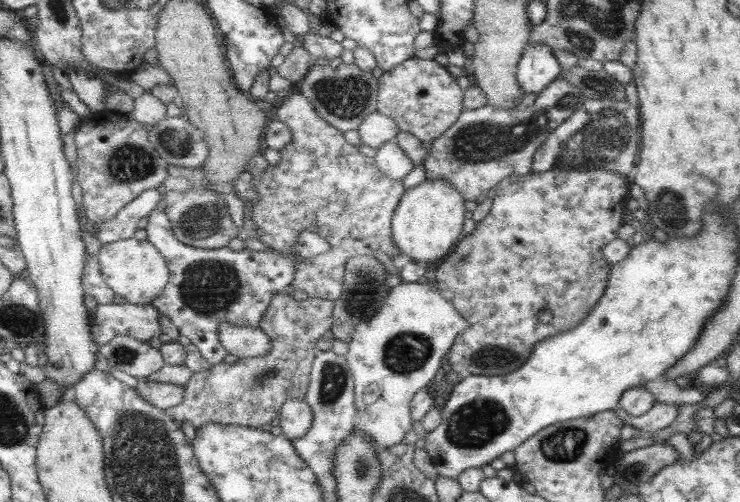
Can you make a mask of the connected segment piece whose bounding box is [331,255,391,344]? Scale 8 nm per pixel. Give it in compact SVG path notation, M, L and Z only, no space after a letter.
M361 255L351 258L347 262L347 272L345 272L345 290L339 300L336 301L335 322L331 329L331 334L336 340L350 344L353 341L355 327L360 323L371 320L385 303L385 298L389 295L391 288L387 286L387 268L378 262L373 255Z

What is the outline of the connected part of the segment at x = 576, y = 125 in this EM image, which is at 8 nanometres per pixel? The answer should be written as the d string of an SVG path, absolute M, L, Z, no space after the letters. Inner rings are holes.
M585 98L581 108L560 122L538 146L533 153L530 170L540 173L605 169L626 177L637 158L637 142L640 142L638 108L626 99Z

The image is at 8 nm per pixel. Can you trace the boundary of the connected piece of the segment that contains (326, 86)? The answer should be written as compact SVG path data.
M341 63L337 68L333 66L316 66L313 64L309 73L300 82L299 92L303 93L315 107L315 110L329 124L336 126L339 130L358 130L360 124L378 107L379 79L371 72L359 69L353 64Z

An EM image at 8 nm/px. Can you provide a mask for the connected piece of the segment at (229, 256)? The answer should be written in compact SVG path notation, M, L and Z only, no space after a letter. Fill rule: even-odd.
M155 209L148 216L145 229L148 241L164 255L172 275L169 285L151 304L166 315L180 335L197 346L212 365L221 364L228 353L221 343L221 326L260 327L273 300L292 290L297 266L317 258L317 255L329 254L331 250L327 238L310 230L302 230L294 252L286 254L282 251L285 255L248 248L233 251L228 247L207 250L189 246L176 237L168 214L161 209Z

